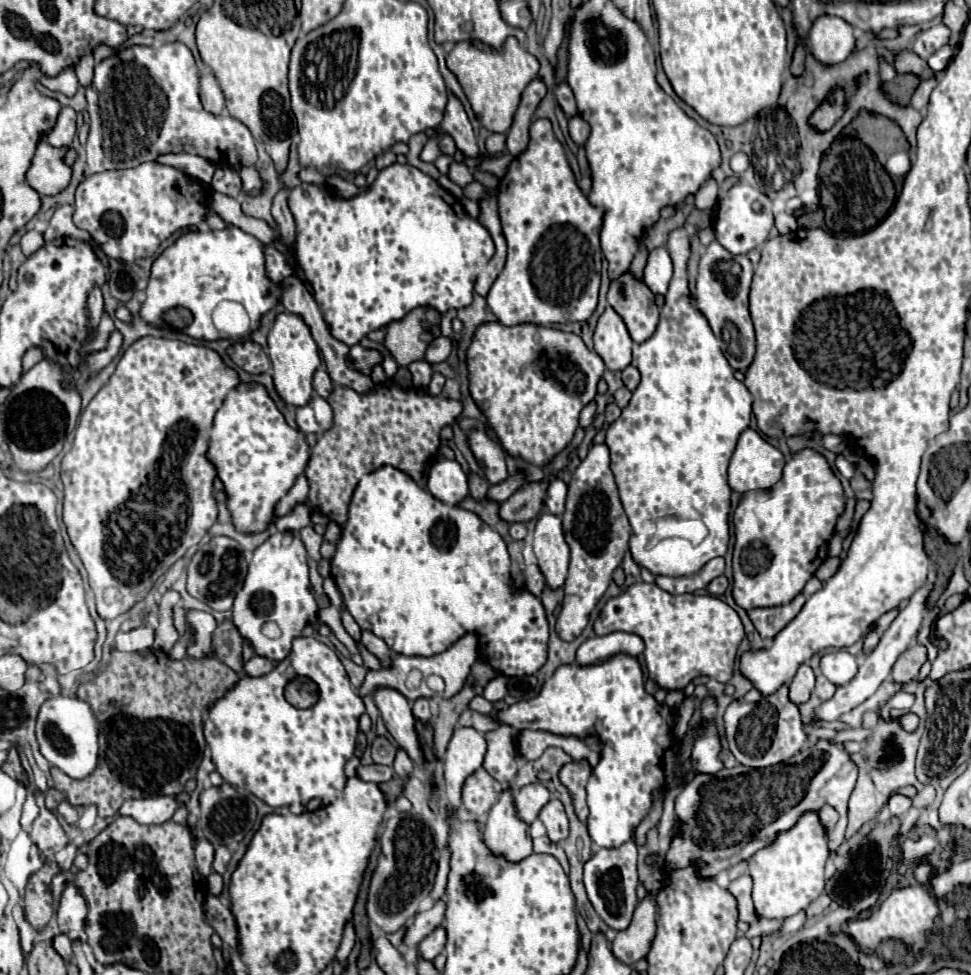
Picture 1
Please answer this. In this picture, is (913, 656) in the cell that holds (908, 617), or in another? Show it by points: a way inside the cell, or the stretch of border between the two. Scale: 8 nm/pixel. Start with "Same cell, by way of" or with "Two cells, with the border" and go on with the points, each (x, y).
Two cells, with the border (903, 653), (908, 648)

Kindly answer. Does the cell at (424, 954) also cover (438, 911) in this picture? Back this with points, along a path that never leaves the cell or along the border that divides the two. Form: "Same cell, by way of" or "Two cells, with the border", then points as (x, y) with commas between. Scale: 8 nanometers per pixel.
Two cells, with the border (416, 948), (427, 936), (431, 935), (431, 932), (434, 932), (437, 928), (442, 927)

